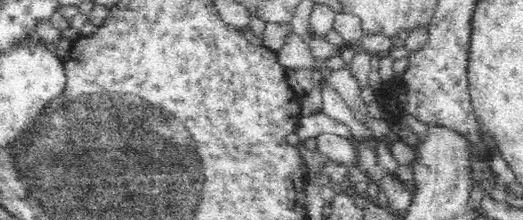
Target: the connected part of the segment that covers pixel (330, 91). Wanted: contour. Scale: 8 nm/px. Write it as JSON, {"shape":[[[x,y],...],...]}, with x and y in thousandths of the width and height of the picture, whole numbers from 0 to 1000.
{"shape":[[[614,373],[618,482],[616,505],[631,536],[662,564],[671,586],[671,627],[683,636],[707,636],[715,614],[707,605],[707,586],[696,577],[696,559],[688,559],[673,509],[665,468],[650,436],[650,423],[631,391]]]}

